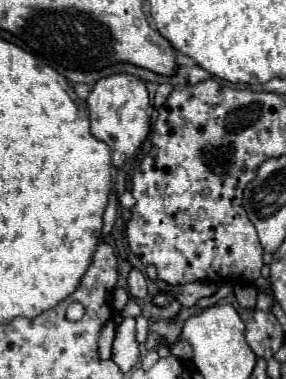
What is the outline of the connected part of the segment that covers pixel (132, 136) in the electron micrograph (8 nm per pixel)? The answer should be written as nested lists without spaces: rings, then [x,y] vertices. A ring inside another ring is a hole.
[[[117,73],[103,77],[95,83],[89,99],[89,119],[91,119],[91,133],[105,141],[111,147],[111,159],[115,167],[121,167],[129,157],[133,157],[139,149],[139,145],[149,135],[151,125],[151,101],[145,83],[129,73]]]

